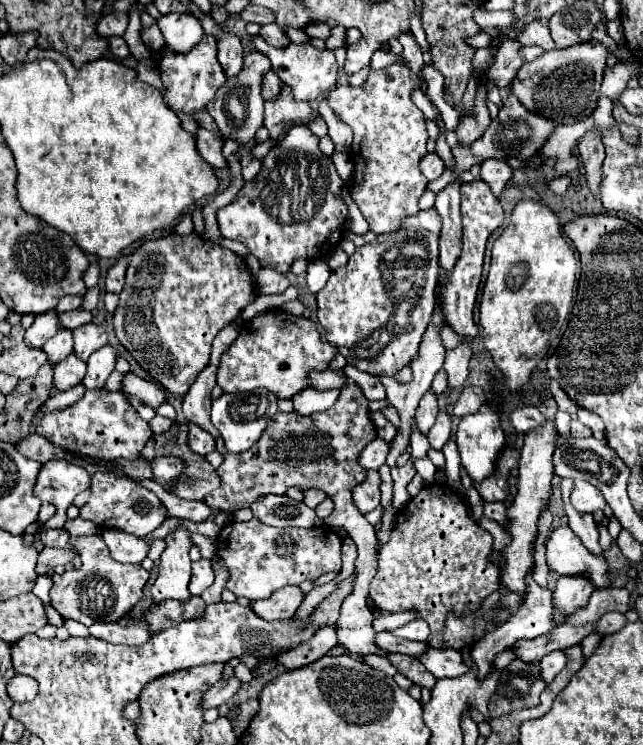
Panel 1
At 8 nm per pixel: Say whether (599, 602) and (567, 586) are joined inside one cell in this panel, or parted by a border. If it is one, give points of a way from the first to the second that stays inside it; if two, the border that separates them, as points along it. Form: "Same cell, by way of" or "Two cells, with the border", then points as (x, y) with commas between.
Two cells, with the border (566, 623), (578, 609), (588, 606), (588, 601), (595, 589)

